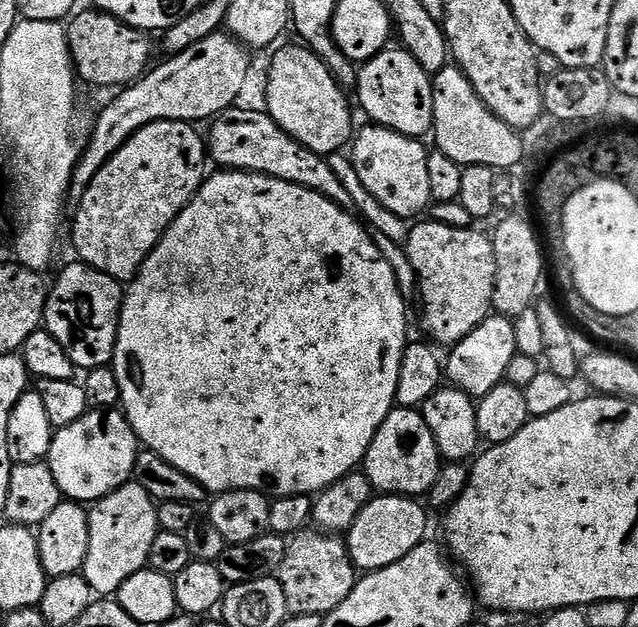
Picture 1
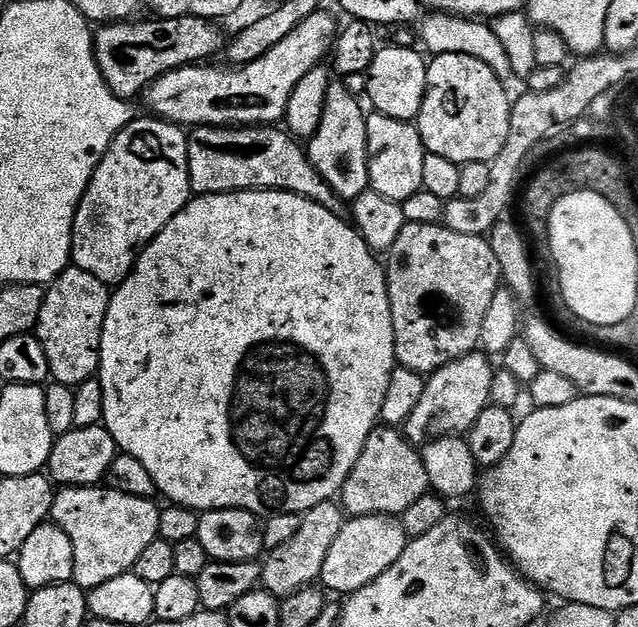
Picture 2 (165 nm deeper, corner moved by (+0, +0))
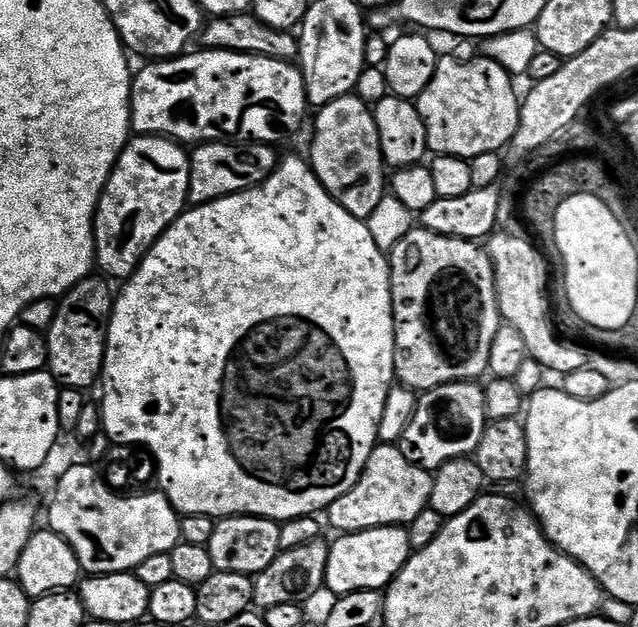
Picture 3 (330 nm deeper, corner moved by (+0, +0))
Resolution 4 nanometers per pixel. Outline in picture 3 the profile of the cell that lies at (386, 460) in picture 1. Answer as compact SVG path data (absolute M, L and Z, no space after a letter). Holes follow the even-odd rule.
M377 443L358 482L327 508L326 517L340 534L382 526L407 526L428 507L432 478L433 473L414 466L397 445Z

